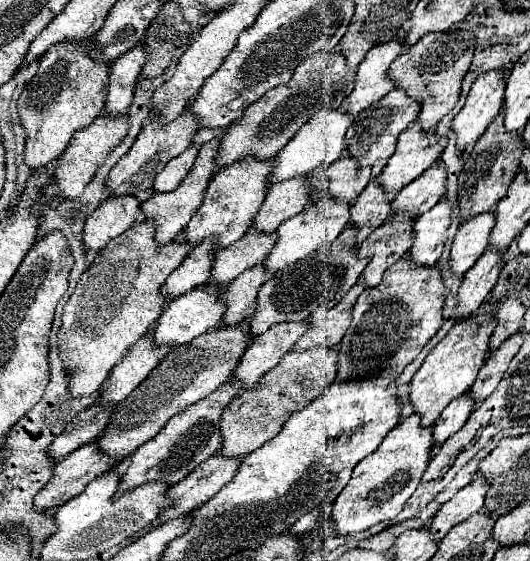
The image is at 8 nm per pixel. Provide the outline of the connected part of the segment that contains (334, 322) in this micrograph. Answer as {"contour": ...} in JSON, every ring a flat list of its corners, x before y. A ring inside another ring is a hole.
{"contour":[[358,280,350,288,350,292,332,310,328,310,322,316,320,316,320,312,314,312,310,316,312,326,308,328,308,332,304,336,300,336,300,340,296,342,294,350,306,350,306,348,314,348,318,344,334,348,342,340,342,336,346,334,346,330,350,326,352,308,354,308,356,298,362,294,364,288,366,288,364,282]]}

